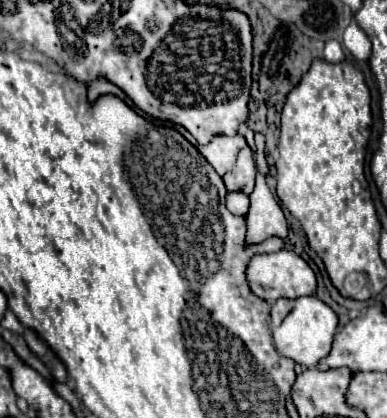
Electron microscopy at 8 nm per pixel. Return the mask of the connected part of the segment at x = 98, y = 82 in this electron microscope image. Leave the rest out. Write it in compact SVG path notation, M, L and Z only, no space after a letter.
M99 77L99 79L95 79L95 81L91 81L89 83L89 97L91 97L91 101L95 101L95 97L101 97L103 93L113 93L113 95L117 95L119 99L123 99L125 103L127 103L131 108L133 108L139 115L147 119L148 121L153 122L153 118L140 109L138 109L134 103L131 101L117 85L113 85L111 81L107 81L107 79L103 79L103 77Z

